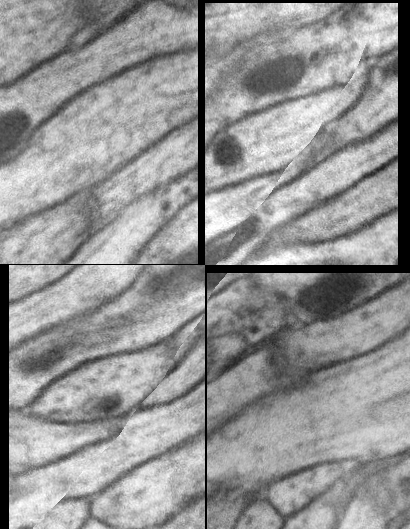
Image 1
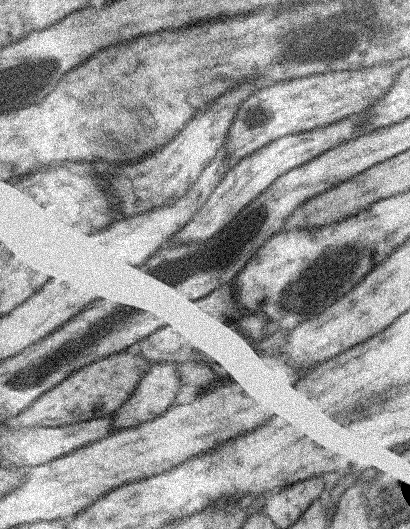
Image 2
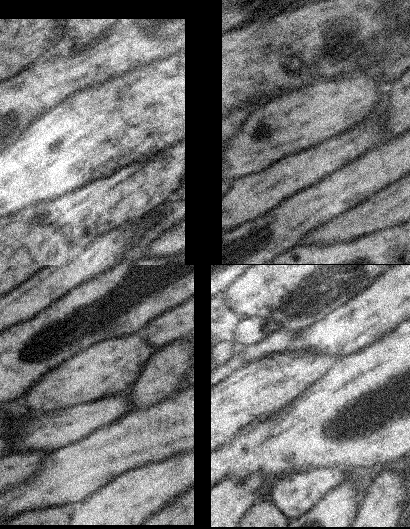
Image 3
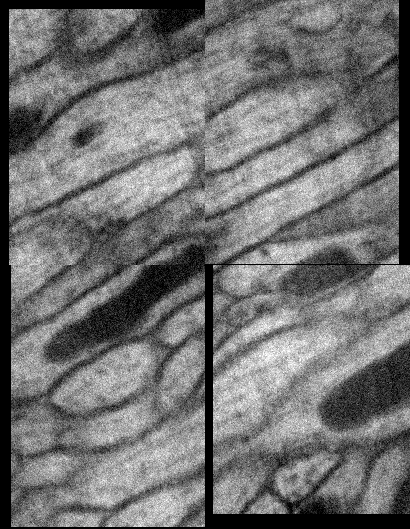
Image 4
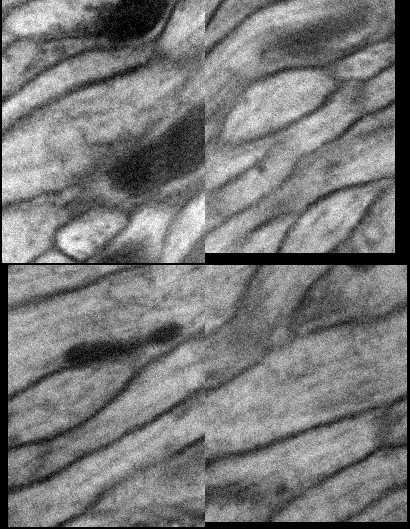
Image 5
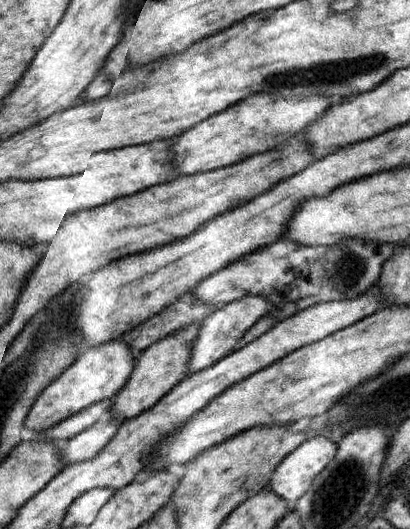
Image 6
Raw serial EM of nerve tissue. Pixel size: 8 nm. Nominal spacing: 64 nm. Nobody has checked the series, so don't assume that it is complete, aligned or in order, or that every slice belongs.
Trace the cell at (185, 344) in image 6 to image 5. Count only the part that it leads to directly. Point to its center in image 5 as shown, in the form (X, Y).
(318, 130)

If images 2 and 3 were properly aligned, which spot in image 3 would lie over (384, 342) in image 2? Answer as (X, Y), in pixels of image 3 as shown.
(384, 346)

